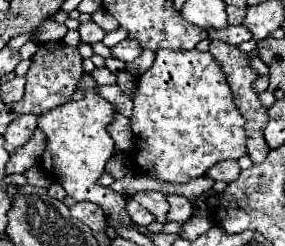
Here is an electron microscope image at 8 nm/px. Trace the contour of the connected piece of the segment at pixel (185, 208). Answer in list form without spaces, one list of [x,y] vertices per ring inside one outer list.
[[[169,194],[167,196],[167,200],[169,200],[169,214],[167,214],[167,222],[185,222],[189,216],[191,216],[191,212],[193,212],[193,206],[191,206],[191,202],[185,198],[185,196],[175,196],[175,194]]]

